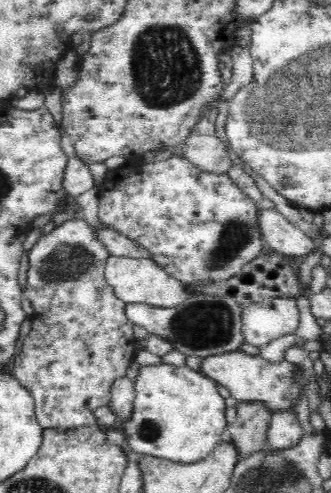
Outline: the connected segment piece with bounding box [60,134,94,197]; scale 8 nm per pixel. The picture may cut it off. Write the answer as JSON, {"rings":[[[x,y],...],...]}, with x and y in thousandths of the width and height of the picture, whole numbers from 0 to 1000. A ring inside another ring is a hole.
{"rings":[[[199,272],[184,274],[181,296],[196,316],[187,361],[181,361],[181,383],[187,383],[205,400],[233,400],[284,379],[284,365],[266,343],[266,333],[251,331],[230,316],[211,282]]]}

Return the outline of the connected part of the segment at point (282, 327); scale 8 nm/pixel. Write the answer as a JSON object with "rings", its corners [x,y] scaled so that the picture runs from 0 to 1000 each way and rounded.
{"rings":[[[843,596],[734,619],[728,671],[740,694],[785,706],[834,686],[891,677],[906,637],[888,598]]]}

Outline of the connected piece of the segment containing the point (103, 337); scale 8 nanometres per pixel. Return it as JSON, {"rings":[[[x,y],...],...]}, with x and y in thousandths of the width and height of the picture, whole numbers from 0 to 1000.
{"rings":[[[239,438],[236,442],[211,448],[199,448],[154,469],[145,475],[124,477],[97,503],[82,509],[85,515],[85,540],[79,540],[79,568],[66,576],[69,600],[85,613],[91,613],[91,625],[97,625],[97,657],[91,657],[91,669],[85,677],[73,682],[66,702],[54,706],[54,714],[33,726],[30,744],[42,763],[60,769],[60,777],[79,785],[100,803],[106,815],[106,846],[112,858],[124,868],[145,866],[266,866],[278,860],[290,860],[278,834],[299,824],[323,824],[329,813],[329,799],[323,793],[329,775],[356,761],[375,761],[387,738],[399,732],[408,686],[402,684],[399,663],[378,635],[381,617],[360,604],[341,598],[338,586],[317,574],[311,562],[314,525],[329,517],[308,497],[284,483],[275,462],[254,446]]]}

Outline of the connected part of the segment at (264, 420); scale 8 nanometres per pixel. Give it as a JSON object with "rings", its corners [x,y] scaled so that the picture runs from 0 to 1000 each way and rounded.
{"rings":[[[792,811],[716,817],[713,850],[683,864],[680,882],[707,897],[722,925],[752,923],[804,905],[804,874],[819,840],[819,828]]]}

